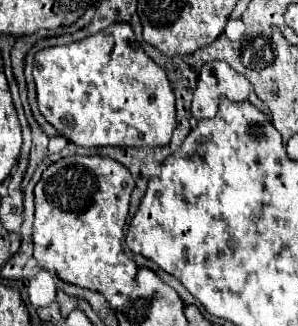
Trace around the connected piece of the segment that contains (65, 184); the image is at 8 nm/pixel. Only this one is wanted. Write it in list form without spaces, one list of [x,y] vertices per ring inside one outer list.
[[[71,155],[63,157],[57,163],[49,165],[39,183],[35,185],[35,259],[43,267],[53,267],[57,275],[73,285],[99,291],[107,297],[113,309],[119,309],[127,303],[129,295],[135,291],[135,275],[139,271],[133,257],[123,249],[123,227],[129,215],[129,197],[135,189],[135,181],[125,165],[119,165],[115,159],[107,157],[81,157]]]

